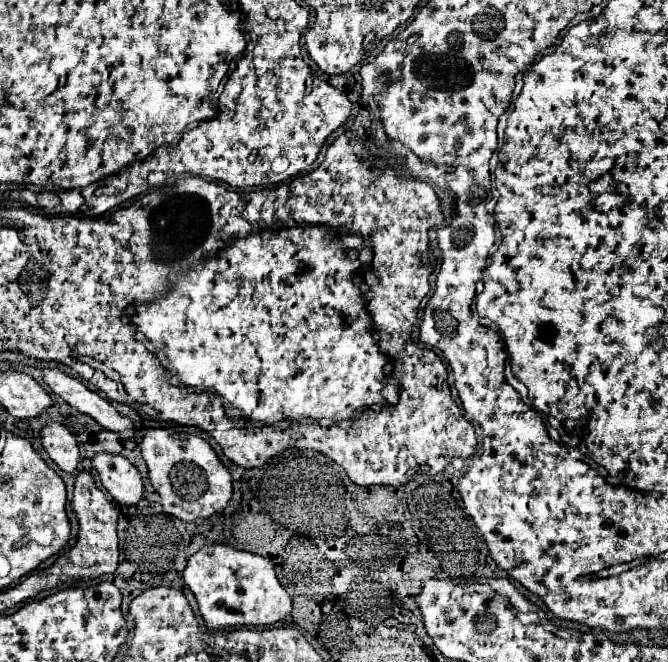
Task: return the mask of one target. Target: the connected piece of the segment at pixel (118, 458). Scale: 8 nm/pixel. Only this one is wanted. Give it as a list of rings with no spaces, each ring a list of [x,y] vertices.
[[[96,453],[92,457],[92,467],[98,471],[104,489],[120,505],[136,505],[142,499],[142,477],[126,457],[116,453]]]

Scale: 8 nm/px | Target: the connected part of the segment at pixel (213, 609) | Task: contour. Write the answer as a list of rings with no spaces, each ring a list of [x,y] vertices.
[[[224,543],[202,547],[194,553],[184,571],[184,583],[198,601],[200,615],[208,629],[224,629],[234,625],[272,625],[292,611],[292,597],[278,583],[274,565],[254,553],[238,551]]]

